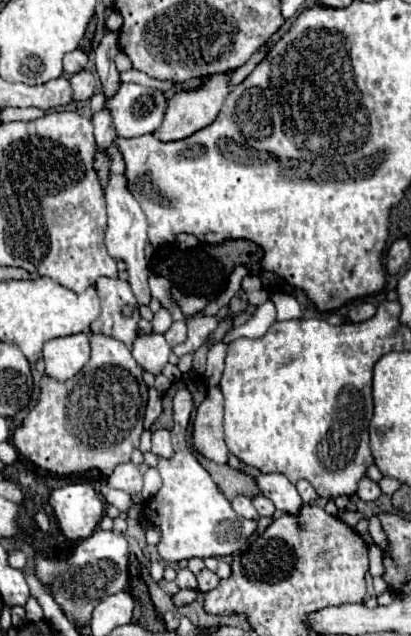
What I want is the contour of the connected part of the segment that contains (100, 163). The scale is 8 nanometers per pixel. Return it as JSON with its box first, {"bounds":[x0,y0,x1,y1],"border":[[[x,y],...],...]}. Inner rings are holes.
{"bounds":[94,151,108,187],"border":[[[98,151],[98,153],[96,153],[94,169],[98,169],[98,177],[100,177],[102,187],[106,187],[106,181],[108,181],[108,157],[106,157],[104,151]]]}

